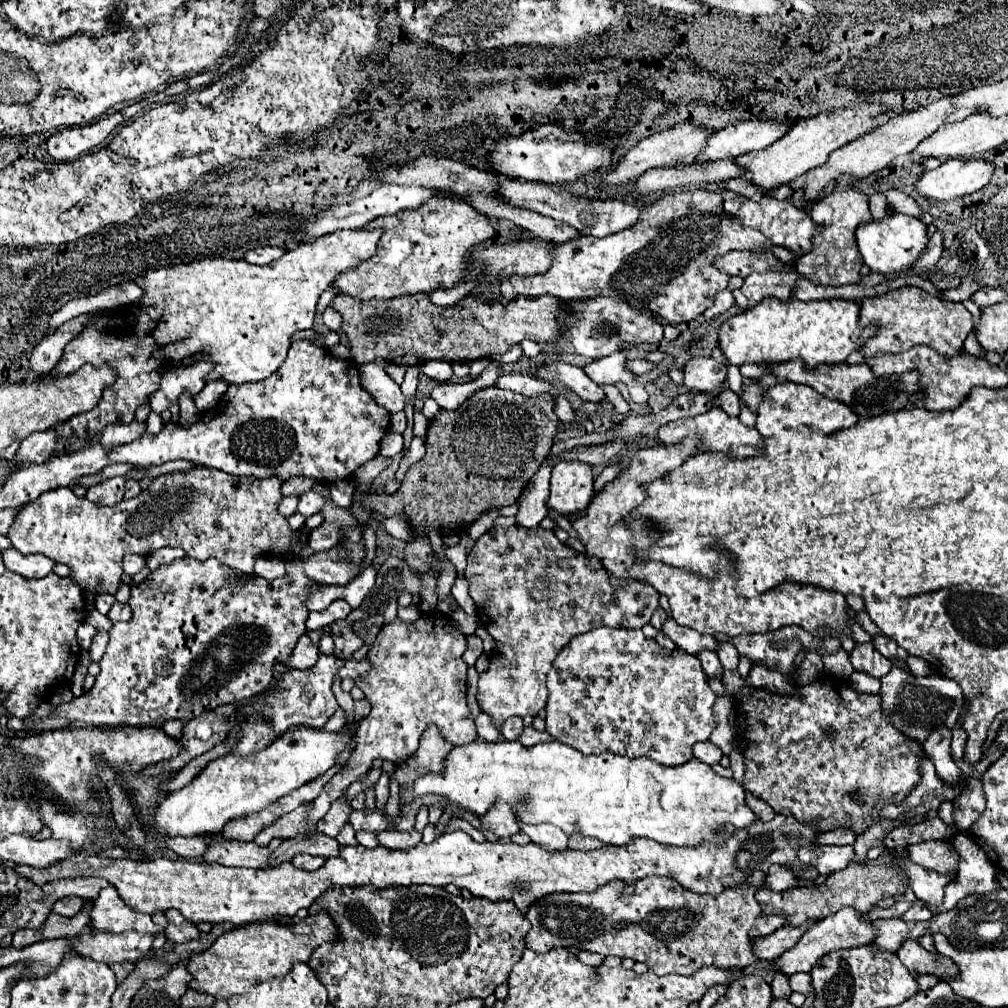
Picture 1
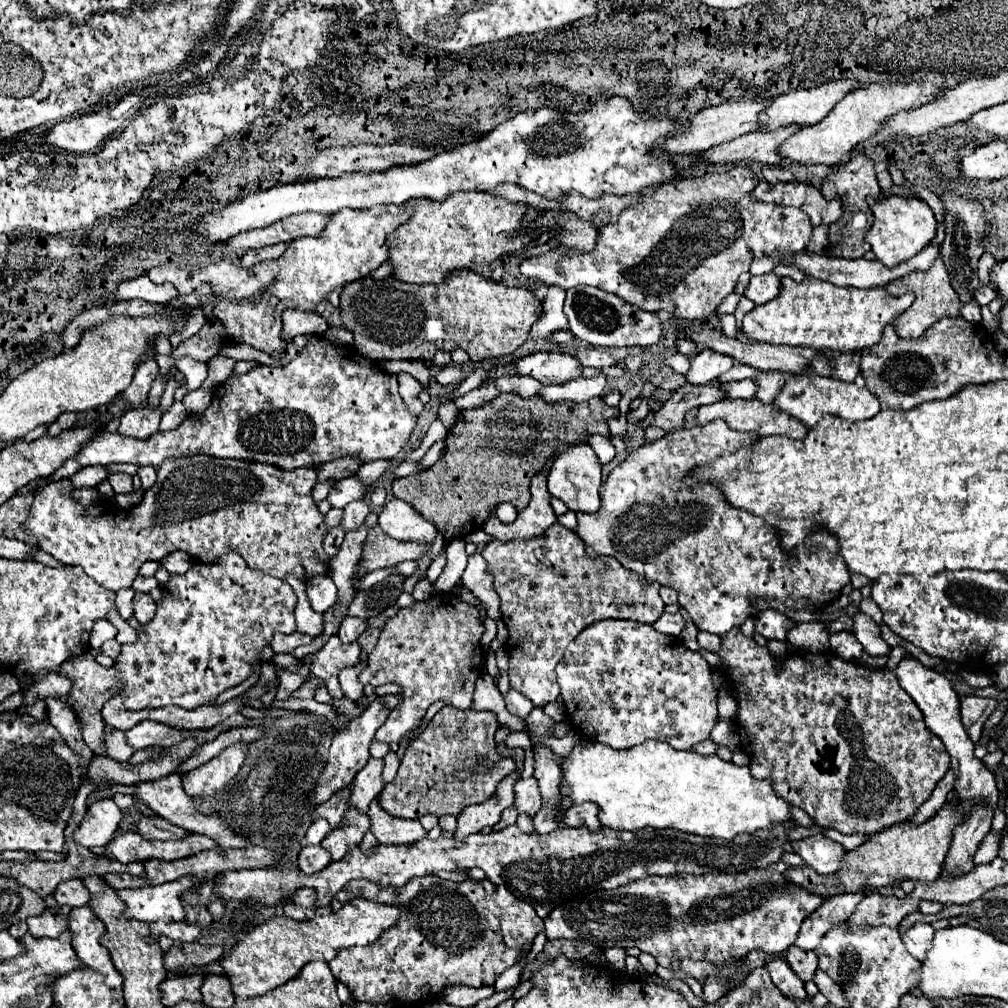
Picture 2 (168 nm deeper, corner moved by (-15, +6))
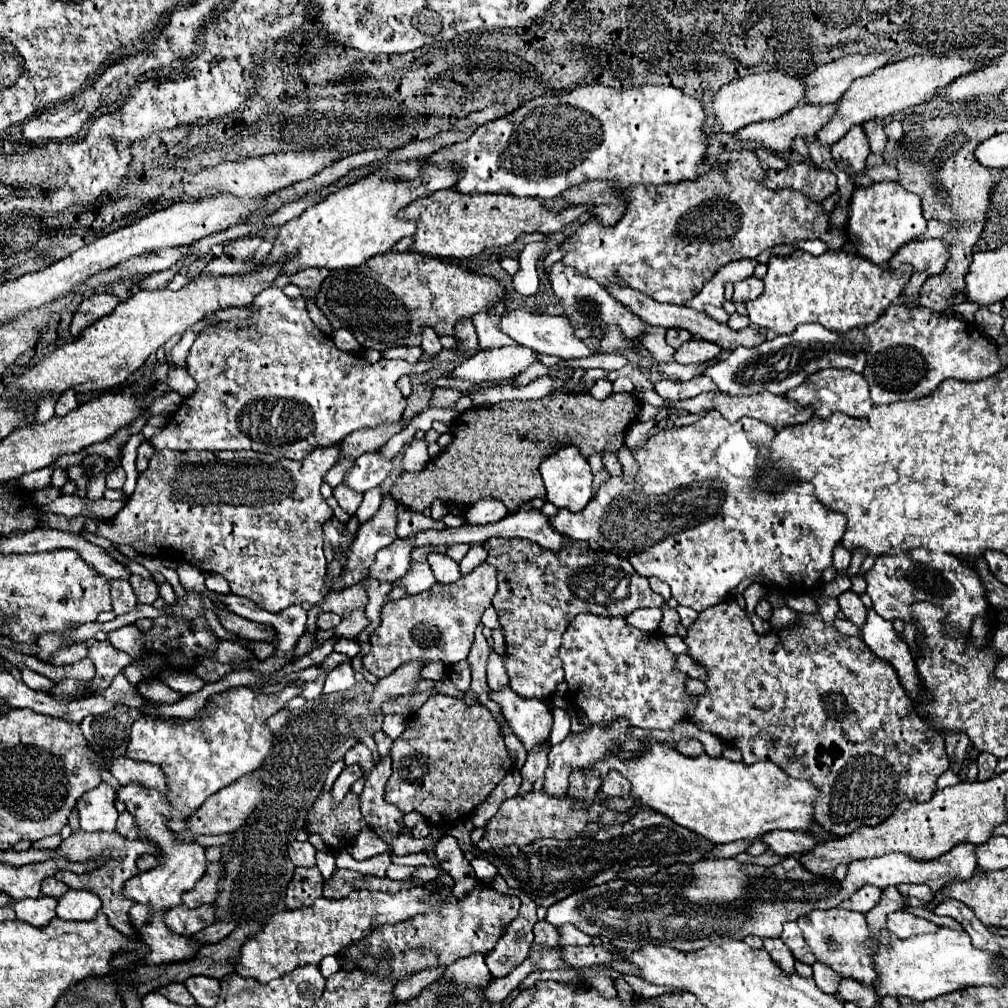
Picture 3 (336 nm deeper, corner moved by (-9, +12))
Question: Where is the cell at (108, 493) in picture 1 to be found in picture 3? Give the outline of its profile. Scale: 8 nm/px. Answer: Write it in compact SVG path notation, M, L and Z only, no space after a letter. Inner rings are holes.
M117 466L109 476L107 476L107 488L111 490L121 490L125 484L125 470L121 466Z

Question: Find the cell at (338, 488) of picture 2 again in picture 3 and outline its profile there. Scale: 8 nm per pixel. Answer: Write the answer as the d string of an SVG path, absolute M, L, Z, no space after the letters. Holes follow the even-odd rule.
M367 452L357 458L353 470L345 476L345 484L355 492L367 492L379 486L393 470L393 460L381 456L381 452Z

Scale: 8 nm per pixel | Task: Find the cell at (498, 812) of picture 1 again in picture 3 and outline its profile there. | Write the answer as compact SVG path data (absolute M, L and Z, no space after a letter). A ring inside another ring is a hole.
M545 742L543 746L533 748L527 754L527 760L525 760L523 768L521 768L521 774L527 776L527 778L531 778L531 780L541 778L545 774L545 770L547 770L547 754L549 754L549 748L551 748L549 742Z

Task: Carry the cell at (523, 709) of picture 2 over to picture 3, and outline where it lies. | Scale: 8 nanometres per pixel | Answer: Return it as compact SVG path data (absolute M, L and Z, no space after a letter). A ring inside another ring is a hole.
M493 650L489 652L489 660L487 660L487 682L491 690L501 690L505 686L509 686L509 678L505 672L505 664L503 664L503 656L495 654Z

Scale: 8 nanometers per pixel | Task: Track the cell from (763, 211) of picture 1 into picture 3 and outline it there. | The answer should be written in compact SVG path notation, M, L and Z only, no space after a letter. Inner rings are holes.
M793 162L781 172L769 170L765 186L771 190L781 190L781 188L801 190L809 198L823 202L837 190L837 178L831 170L817 170L811 164Z

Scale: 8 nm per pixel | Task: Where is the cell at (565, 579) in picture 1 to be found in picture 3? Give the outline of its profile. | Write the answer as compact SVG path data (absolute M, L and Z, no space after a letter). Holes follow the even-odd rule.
M491 538L483 546L489 552L487 562L499 570L499 590L493 598L493 608L497 610L507 644L505 668L511 680L511 688L523 698L547 700L555 692L557 684L563 682L565 672L559 658L559 648L567 624L577 614L587 612L599 616L627 616L637 608L659 608L663 604L663 598L649 588L647 578L639 576L629 560L619 558L611 552L591 550L587 542L569 540L561 552L541 550L541 546L525 542L521 538Z

